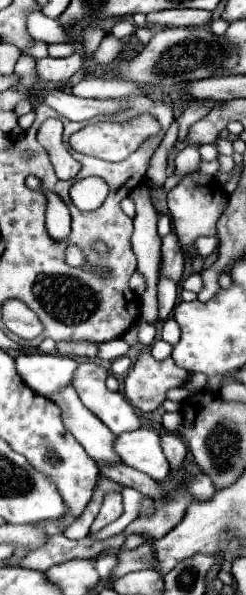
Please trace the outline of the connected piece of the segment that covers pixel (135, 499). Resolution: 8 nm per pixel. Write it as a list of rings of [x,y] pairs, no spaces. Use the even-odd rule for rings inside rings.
[[[125,487],[121,495],[123,495],[123,507],[125,507],[123,515],[121,515],[115,523],[111,523],[111,525],[103,527],[99,533],[91,535],[93,539],[105,539],[105,537],[111,537],[111,535],[115,535],[115,533],[121,533],[121,531],[139,515],[141,505],[143,505],[143,501],[145,501],[145,495],[139,493],[139,491],[135,491],[135,489],[131,489],[131,487]]]

